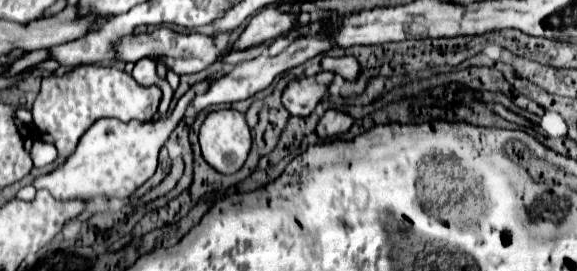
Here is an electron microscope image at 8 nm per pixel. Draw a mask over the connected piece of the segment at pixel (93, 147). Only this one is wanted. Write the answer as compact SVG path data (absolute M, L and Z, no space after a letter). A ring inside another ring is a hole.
M213 76L195 84L176 104L171 116L157 118L157 122L121 122L117 118L99 118L77 142L77 150L69 154L59 166L51 172L41 174L33 180L33 188L45 188L57 200L85 200L91 202L95 198L119 198L129 200L129 196L153 176L157 168L157 156L169 138L171 130L184 117L193 98L208 90Z

